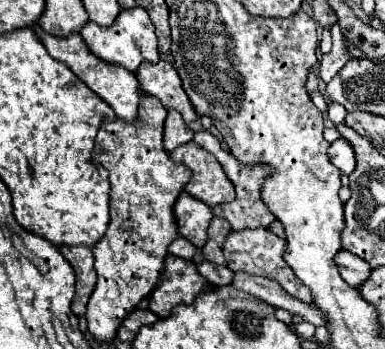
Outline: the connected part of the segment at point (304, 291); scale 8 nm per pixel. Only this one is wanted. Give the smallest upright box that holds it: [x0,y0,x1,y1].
[223,229,311,303]

